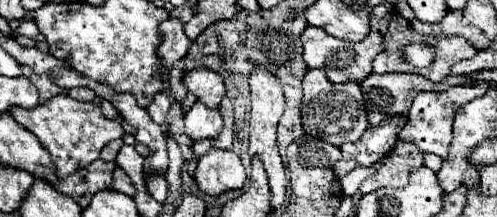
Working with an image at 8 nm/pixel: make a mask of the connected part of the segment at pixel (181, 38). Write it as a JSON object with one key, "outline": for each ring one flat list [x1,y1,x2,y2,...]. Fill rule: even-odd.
{"outline":[[174,18,164,20,160,24,160,32,164,34,164,42,158,48,158,56,164,62,164,70,170,70,176,60,186,56,190,48,190,40,184,34,184,26,180,24,180,20]]}

